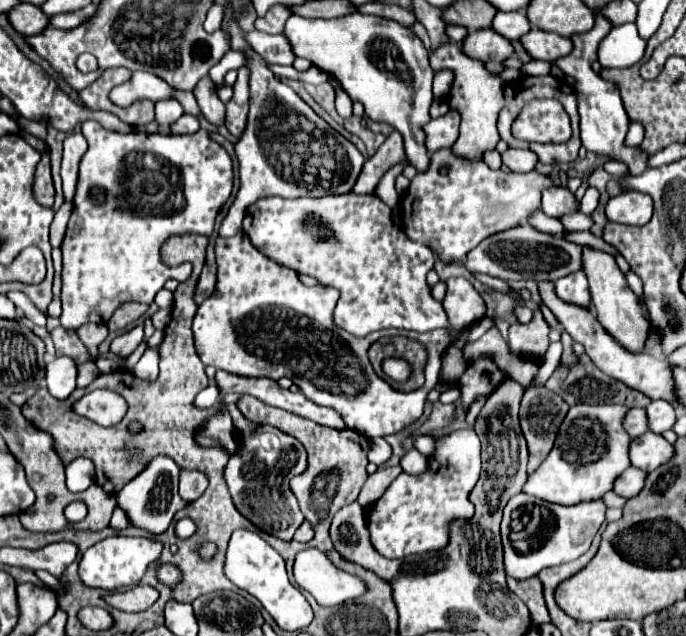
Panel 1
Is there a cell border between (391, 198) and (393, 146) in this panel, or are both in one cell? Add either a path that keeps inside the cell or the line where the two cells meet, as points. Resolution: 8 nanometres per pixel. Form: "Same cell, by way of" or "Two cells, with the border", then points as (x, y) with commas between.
Two cells, with the border (374, 193), (375, 187), (382, 179), (382, 176), (390, 168), (404, 163), (406, 160)

